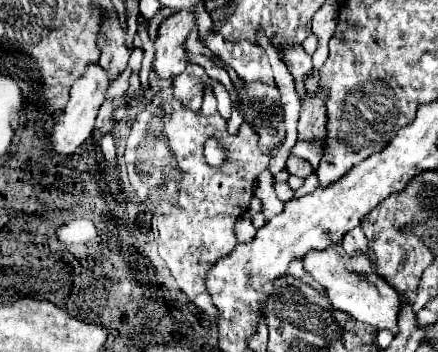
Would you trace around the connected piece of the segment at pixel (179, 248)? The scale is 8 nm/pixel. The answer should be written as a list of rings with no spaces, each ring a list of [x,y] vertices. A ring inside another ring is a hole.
[[[204,86],[200,112],[190,110],[174,96],[166,96],[146,104],[132,122],[124,162],[136,196],[148,206],[158,226],[158,254],[188,300],[210,316],[216,316],[216,308],[204,290],[204,270],[234,252],[238,244],[234,222],[248,210],[256,176],[268,168],[276,152],[276,148],[270,154],[260,152],[256,132],[248,124],[242,124],[238,136],[226,132],[226,122],[216,110],[212,86]],[[208,138],[218,138],[226,148],[228,160],[220,170],[212,168],[204,158]]]

